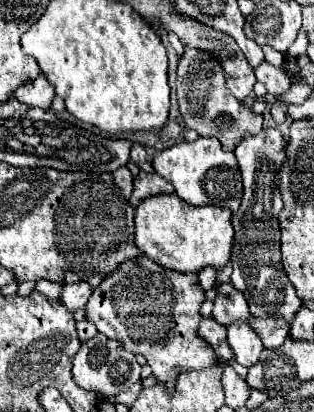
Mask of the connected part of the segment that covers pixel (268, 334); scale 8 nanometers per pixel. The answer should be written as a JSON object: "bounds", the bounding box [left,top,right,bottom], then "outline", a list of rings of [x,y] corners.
{"bounds":[250,314,290,348],"outline":[[[274,314],[270,318],[258,318],[258,320],[252,318],[250,326],[258,332],[266,348],[282,346],[282,342],[290,332],[290,324],[284,318],[274,318]]]}

